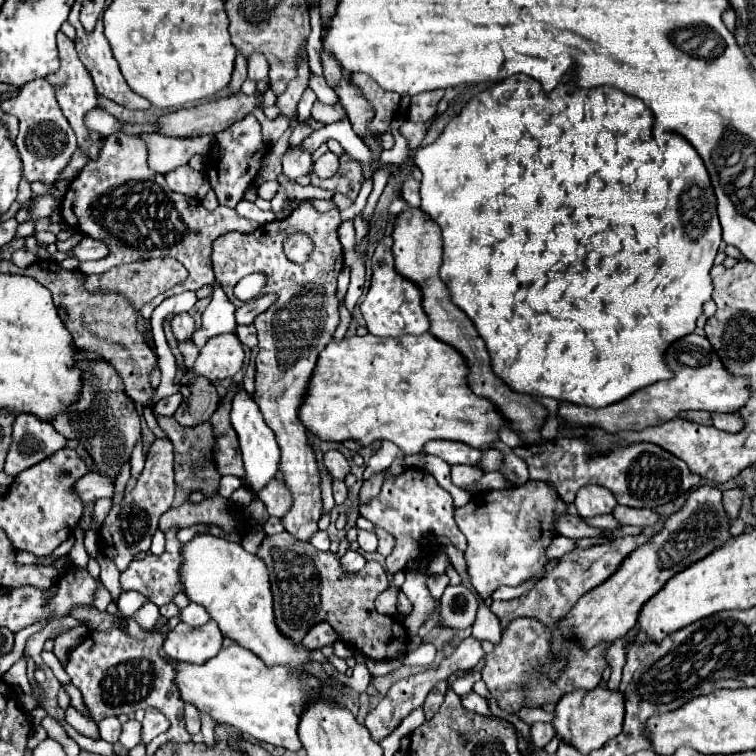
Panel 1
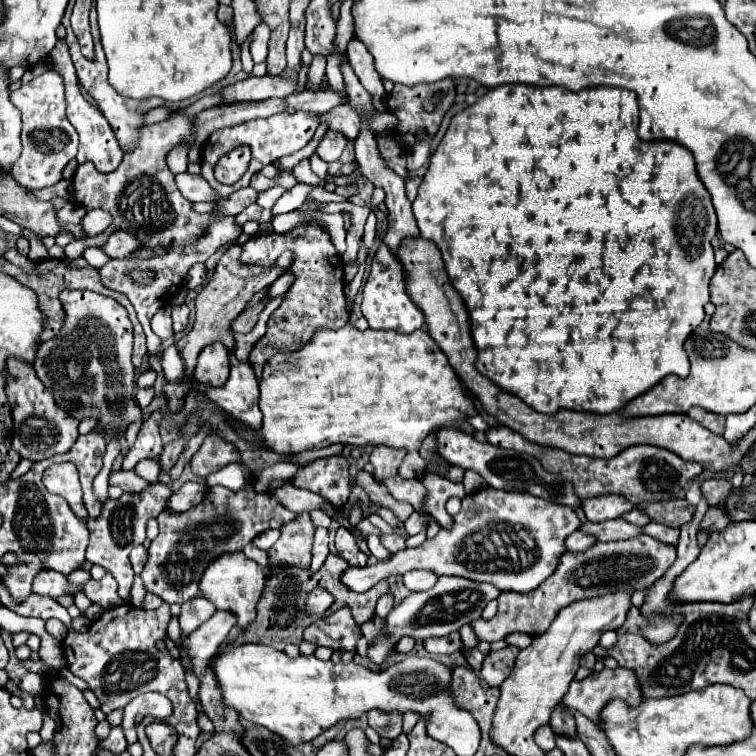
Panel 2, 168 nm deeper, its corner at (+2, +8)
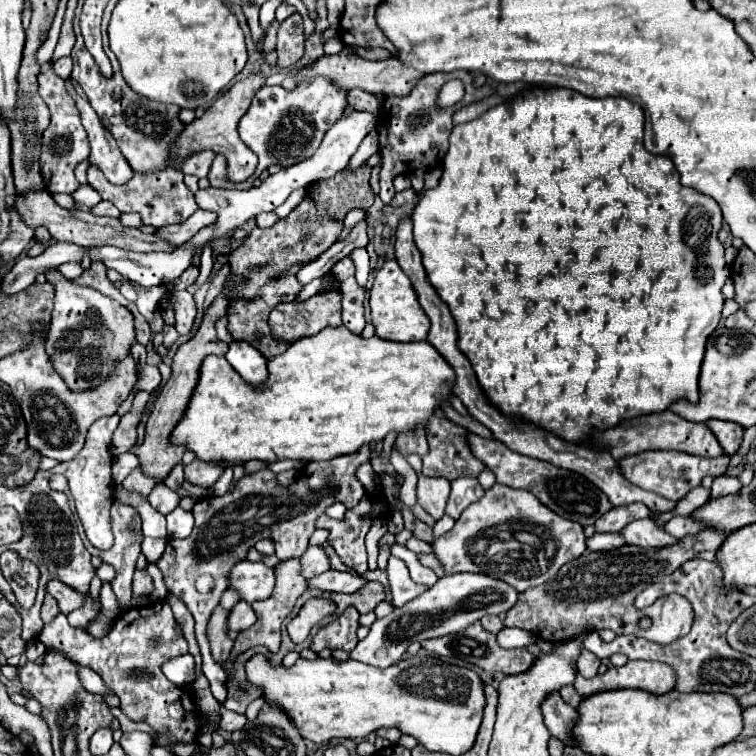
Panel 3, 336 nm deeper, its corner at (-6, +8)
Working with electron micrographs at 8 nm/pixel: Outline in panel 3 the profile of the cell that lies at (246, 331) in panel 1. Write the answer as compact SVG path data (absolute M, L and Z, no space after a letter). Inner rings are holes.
M287 273L285 277L277 277L273 281L269 281L257 297L253 299L241 299L241 297L235 297L231 301L231 307L229 307L229 313L227 313L227 319L229 319L229 331L235 339L239 341L249 341L255 349L259 349L263 353L263 357L267 359L273 359L277 355L281 355L289 345L285 341L275 341L271 337L271 331L269 331L269 325L267 325L267 317L269 313L279 305L279 303L287 303L287 301L293 301L297 297L297 293L303 289L303 285L295 279L293 273Z

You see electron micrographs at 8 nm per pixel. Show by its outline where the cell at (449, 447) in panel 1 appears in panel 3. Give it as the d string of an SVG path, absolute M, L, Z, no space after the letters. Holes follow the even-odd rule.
M467 433L467 437L469 437L469 449L471 449L473 457L483 461L485 467L495 473L497 483L509 485L513 489L531 491L537 499L543 501L543 505L547 505L551 511L559 513L561 517L577 521L585 527L585 525L593 525L603 513L607 513L611 509L607 495L601 489L597 489L589 479L585 479L573 471L553 467L547 461L525 457L517 451L511 451L505 445L501 445L501 441L497 441L497 439L495 441L483 439L475 433Z

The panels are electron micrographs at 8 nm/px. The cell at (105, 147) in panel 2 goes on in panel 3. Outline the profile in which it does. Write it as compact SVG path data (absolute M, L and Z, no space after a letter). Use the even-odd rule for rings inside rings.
M67 79L65 85L67 85L69 95L75 99L75 105L77 105L77 109L81 113L81 119L83 119L83 127L89 135L89 145L91 145L89 163L97 165L111 183L115 183L115 185L127 183L131 179L133 169L125 161L123 153L117 149L117 143L113 141L113 135L101 125L101 119L97 117L97 113L89 105L89 101L77 95L71 79Z

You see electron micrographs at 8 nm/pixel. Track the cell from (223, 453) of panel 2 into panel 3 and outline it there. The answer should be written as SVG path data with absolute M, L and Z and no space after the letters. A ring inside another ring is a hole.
M195 459L191 465L185 467L185 479L199 487L213 487L215 481L221 477L223 467L221 465L209 465L201 459Z

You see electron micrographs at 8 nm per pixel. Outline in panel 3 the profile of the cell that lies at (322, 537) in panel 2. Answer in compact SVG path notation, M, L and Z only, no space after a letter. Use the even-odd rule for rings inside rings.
M311 545L307 549L307 553L301 557L301 561L303 561L303 573L307 579L317 577L329 569L329 557L327 557L327 551L323 549L323 545Z

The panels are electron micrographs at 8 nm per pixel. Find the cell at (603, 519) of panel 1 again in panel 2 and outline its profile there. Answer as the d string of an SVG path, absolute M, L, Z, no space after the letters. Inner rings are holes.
M633 509L633 513L625 515L623 519L629 521L629 523L633 523L633 525L639 525L639 527L645 527L647 523L651 523L651 517L647 513L641 513L639 509Z

